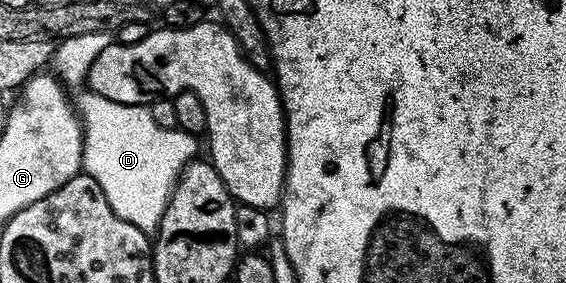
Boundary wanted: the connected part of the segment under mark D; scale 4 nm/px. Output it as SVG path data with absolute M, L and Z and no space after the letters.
M111 32L79 34L78 37L70 37L61 40L53 50L51 68L53 74L61 84L74 95L74 106L79 114L84 129L84 162L83 170L98 185L102 185L102 193L106 193L106 201L110 201L110 209L122 217L122 221L130 221L130 225L138 225L138 229L155 233L160 229L162 213L168 204L168 198L172 196L172 188L180 178L180 170L186 164L197 158L197 136L187 135L185 131L162 129L154 117L150 117L147 106L122 105L118 101L110 101L101 95L94 95L86 89L90 65L94 58L102 53L114 41Z

